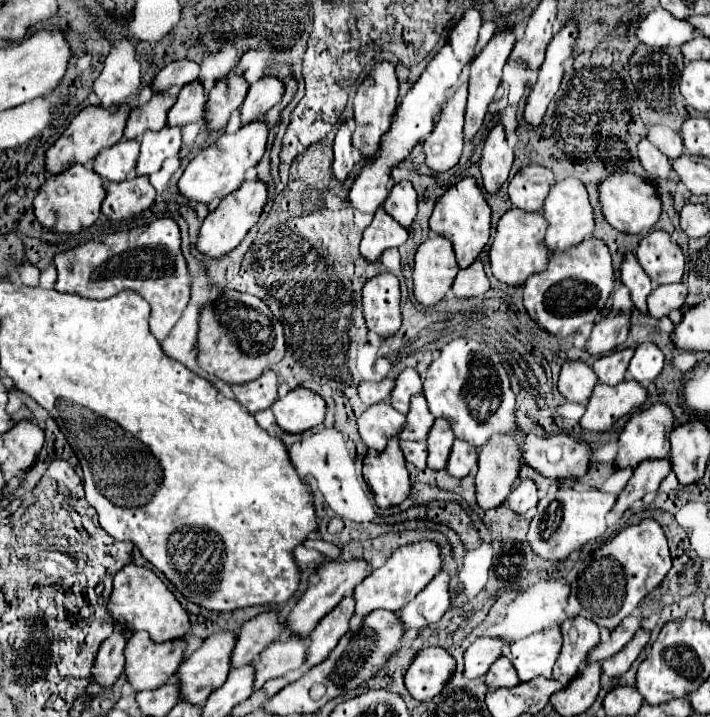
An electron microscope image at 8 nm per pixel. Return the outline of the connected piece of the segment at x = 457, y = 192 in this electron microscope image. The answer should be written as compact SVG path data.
M465 178L453 188L449 188L439 202L435 204L435 210L431 214L429 226L433 234L445 236L453 244L453 252L457 258L459 268L467 268L473 264L473 260L483 252L485 244L489 242L491 234L491 208L487 206L481 190L475 184L475 178Z

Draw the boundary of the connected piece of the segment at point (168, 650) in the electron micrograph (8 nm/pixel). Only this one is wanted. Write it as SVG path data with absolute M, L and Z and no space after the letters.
M135 632L125 646L125 678L135 692L153 690L169 682L179 668L187 642L149 642L147 634Z

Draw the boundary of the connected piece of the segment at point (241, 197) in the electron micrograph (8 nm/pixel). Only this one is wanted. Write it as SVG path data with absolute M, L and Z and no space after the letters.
M257 178L245 180L239 190L231 192L227 198L223 198L223 202L219 202L219 206L211 214L207 214L207 218L201 224L195 248L209 258L223 258L225 254L229 254L233 248L237 248L241 244L245 234L257 224L259 214L263 212L265 200L267 200L265 184L259 182Z

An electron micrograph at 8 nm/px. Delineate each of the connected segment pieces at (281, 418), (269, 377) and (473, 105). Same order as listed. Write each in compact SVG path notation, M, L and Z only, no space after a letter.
M295 388L273 404L273 412L281 430L305 432L323 422L325 400L307 388Z
M273 370L263 372L263 376L259 376L257 380L251 382L243 382L243 384L233 384L233 394L235 398L251 412L259 412L259 410L267 410L271 408L271 404L277 400L277 374Z
M503 30L499 34L495 34L491 38L491 42L473 58L471 62L471 72L469 72L469 98L467 98L467 110L465 110L465 126L463 126L463 134L467 140L473 140L473 136L477 134L477 130L483 124L487 106L491 104L497 86L501 84L501 72L503 66L511 54L511 48L515 44L515 32L513 30Z

